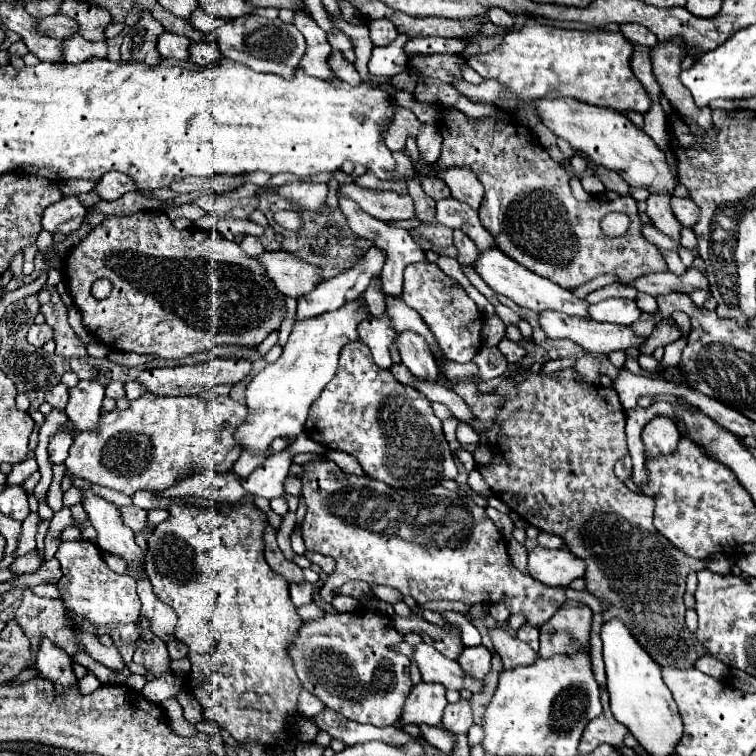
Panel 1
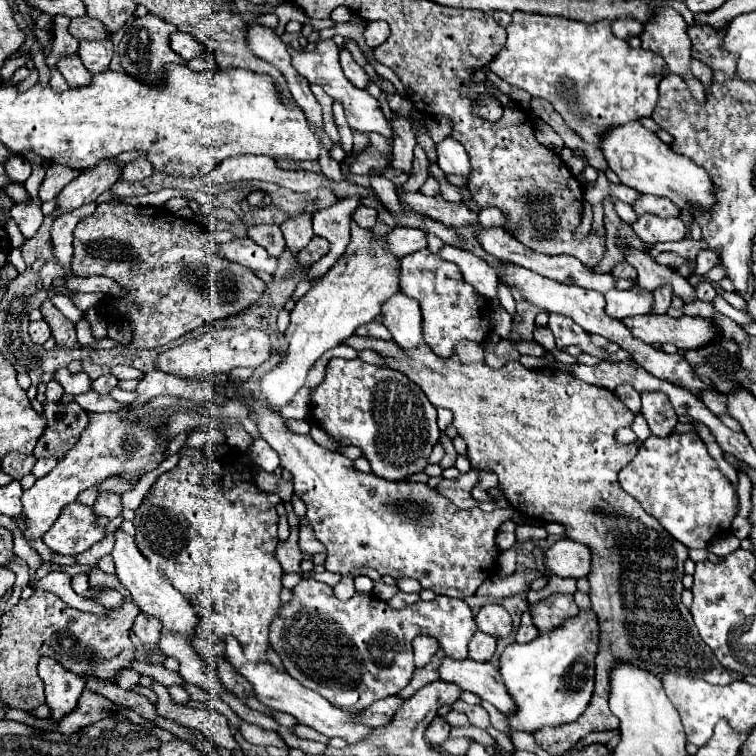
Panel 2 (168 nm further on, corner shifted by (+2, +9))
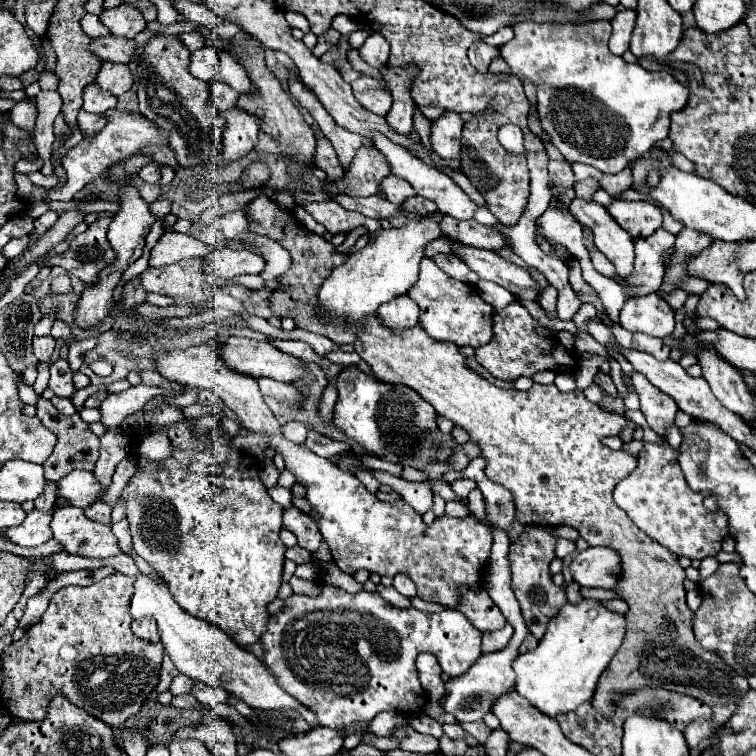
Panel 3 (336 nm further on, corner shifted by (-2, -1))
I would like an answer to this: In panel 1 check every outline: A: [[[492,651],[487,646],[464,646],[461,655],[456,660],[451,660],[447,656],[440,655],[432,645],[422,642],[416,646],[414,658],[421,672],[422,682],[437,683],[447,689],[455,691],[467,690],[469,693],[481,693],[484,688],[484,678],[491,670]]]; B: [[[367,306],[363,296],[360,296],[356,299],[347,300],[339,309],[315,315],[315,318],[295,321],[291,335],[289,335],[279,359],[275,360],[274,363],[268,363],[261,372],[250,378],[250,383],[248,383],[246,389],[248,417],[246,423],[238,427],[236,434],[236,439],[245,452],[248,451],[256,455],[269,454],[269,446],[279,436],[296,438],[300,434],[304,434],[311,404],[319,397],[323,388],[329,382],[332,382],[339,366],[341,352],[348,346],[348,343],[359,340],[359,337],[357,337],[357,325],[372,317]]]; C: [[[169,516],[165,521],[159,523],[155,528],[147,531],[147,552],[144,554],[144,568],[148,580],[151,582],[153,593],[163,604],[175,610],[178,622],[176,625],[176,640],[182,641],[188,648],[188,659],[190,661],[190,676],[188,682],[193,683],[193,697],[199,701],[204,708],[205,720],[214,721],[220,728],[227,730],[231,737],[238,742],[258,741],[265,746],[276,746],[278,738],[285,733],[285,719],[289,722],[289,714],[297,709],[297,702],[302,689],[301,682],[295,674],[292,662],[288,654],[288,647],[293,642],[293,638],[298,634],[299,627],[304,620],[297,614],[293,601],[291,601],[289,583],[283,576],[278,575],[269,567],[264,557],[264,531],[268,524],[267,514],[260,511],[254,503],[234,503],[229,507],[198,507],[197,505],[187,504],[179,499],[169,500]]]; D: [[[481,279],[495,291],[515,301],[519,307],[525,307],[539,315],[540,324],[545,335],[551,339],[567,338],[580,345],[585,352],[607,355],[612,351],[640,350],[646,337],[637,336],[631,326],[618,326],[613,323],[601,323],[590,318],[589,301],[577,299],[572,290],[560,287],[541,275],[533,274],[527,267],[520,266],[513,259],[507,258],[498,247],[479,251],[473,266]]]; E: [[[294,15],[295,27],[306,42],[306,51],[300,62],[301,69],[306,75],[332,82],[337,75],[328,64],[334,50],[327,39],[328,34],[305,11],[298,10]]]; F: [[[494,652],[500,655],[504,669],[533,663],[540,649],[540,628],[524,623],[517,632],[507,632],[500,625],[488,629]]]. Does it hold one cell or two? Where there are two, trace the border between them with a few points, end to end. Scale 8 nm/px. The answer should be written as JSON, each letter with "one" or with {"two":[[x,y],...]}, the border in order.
{"A":{"two":[[455,660],[467,674],[483,679]]},"B":"one","C":"one","D":{"two":[[538,314],[544,310],[552,309],[575,317],[589,318]]},"E":"one","F":{"two":[[515,633],[520,640],[526,642],[537,652]]}}

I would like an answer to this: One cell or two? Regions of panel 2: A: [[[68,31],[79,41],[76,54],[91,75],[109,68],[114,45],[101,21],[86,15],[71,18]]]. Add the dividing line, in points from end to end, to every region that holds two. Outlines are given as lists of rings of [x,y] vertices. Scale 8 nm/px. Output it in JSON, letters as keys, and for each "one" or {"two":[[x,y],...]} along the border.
{"A":{"two":[[109,38],[94,40],[79,41]]}}

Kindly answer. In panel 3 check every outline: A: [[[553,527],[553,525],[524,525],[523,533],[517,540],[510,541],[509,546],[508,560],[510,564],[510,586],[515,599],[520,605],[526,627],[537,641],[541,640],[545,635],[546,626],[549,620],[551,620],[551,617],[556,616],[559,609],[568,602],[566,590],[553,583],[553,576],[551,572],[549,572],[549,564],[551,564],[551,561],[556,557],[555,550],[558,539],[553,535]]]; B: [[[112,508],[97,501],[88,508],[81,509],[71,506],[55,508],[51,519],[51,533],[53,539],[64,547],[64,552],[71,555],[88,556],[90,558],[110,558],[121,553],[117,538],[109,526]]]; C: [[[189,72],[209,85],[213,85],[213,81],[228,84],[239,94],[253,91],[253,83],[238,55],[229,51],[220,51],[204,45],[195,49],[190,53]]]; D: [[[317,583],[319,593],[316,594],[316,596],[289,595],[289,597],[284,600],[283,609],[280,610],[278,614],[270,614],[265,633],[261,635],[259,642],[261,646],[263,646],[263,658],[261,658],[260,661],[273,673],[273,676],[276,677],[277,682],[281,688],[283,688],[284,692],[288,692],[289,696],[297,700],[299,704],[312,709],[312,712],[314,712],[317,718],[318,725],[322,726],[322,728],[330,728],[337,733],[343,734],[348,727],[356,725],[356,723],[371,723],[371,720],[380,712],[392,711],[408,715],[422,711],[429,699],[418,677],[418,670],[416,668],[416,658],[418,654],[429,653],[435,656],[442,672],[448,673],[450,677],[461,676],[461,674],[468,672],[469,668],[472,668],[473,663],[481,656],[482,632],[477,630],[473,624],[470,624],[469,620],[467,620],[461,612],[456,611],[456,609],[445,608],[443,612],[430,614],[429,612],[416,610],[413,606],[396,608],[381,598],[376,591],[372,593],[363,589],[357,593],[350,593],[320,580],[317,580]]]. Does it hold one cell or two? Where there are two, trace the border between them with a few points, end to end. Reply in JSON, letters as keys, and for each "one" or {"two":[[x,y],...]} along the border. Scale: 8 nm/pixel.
{"A":"one","B":{"two":[[83,509],[84,514],[90,519],[108,524]]},"C":"one","D":"one"}

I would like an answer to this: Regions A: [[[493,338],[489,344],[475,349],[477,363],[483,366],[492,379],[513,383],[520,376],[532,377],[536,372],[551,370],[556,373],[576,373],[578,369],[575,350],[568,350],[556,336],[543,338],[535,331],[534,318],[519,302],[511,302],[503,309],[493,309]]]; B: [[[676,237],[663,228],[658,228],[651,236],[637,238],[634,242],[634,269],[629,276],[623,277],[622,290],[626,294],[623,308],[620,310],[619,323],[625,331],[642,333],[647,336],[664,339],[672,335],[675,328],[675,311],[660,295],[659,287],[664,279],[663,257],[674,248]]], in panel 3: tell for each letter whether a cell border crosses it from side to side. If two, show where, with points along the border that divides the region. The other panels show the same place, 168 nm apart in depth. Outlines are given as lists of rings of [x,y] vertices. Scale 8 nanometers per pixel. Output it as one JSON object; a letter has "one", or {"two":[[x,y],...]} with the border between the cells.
{"A":"one","B":{"two":[[658,293],[654,292],[626,299]]}}

